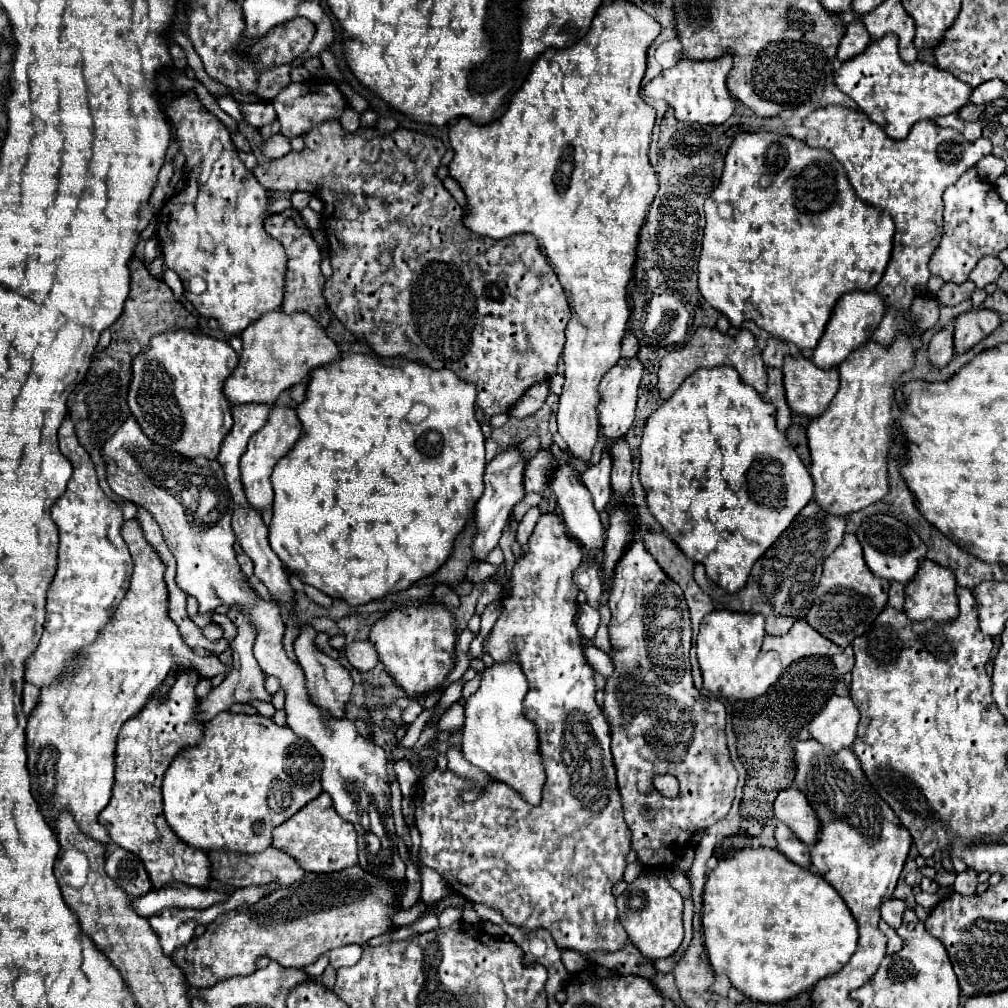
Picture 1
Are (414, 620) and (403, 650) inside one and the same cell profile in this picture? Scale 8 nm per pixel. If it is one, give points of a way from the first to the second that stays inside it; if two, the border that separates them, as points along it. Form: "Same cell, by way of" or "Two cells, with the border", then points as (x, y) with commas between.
Same cell, by way of (409, 635)

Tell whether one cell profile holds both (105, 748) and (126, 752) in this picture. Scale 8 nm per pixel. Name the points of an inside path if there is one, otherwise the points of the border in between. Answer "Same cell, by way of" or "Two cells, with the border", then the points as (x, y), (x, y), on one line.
Two cells, with the border (107, 830), (99, 823), (98, 816), (109, 804), (112, 795), (116, 761), (115, 747), (119, 731), (127, 721), (141, 713), (153, 696)

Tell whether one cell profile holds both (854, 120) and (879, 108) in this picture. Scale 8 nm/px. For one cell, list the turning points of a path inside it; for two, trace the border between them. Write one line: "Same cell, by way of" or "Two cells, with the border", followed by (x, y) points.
Two cells, with the border (858, 109), (863, 111), (873, 123), (879, 125), (887, 137), (896, 140), (906, 139), (911, 127), (915, 123), (922, 120), (935, 120)

